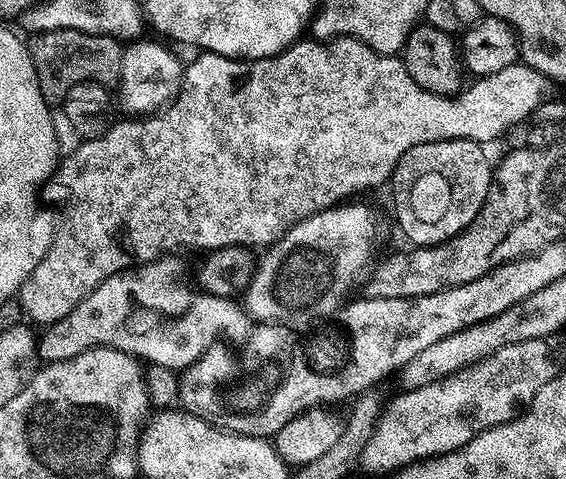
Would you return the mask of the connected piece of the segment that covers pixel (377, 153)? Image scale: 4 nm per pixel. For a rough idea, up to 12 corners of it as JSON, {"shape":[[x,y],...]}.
{"shape":[[353,37],[236,65],[81,140],[22,283],[68,317],[176,249],[267,247],[544,101],[455,96]]}

